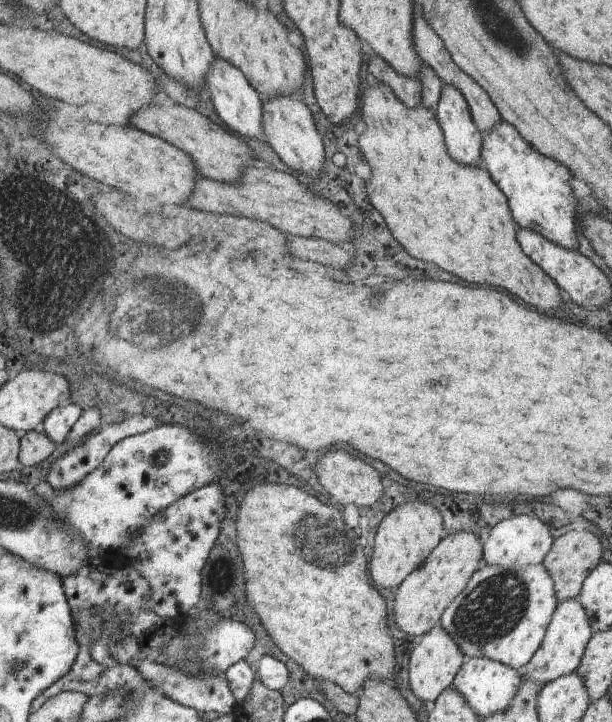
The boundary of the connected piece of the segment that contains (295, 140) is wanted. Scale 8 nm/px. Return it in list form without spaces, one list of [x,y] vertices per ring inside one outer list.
[[[300,95],[275,96],[264,101],[264,128],[267,142],[282,161],[295,172],[319,174],[325,168],[325,141],[317,130],[313,111],[309,110]]]

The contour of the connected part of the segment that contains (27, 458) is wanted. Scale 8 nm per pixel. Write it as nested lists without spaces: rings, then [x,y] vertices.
[[[40,427],[21,435],[20,464],[21,466],[37,466],[51,458],[58,444],[53,442],[45,430]]]

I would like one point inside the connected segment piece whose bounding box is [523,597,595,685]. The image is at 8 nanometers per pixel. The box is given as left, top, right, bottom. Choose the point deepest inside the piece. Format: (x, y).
(570, 632)

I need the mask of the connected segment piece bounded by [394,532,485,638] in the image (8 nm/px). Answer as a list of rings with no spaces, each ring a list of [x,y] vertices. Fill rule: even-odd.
[[[455,532],[455,536],[451,534],[441,540],[429,558],[398,586],[394,604],[394,620],[398,628],[412,638],[423,636],[441,624],[445,611],[468,587],[472,576],[485,562],[484,548],[479,534],[473,532]]]

